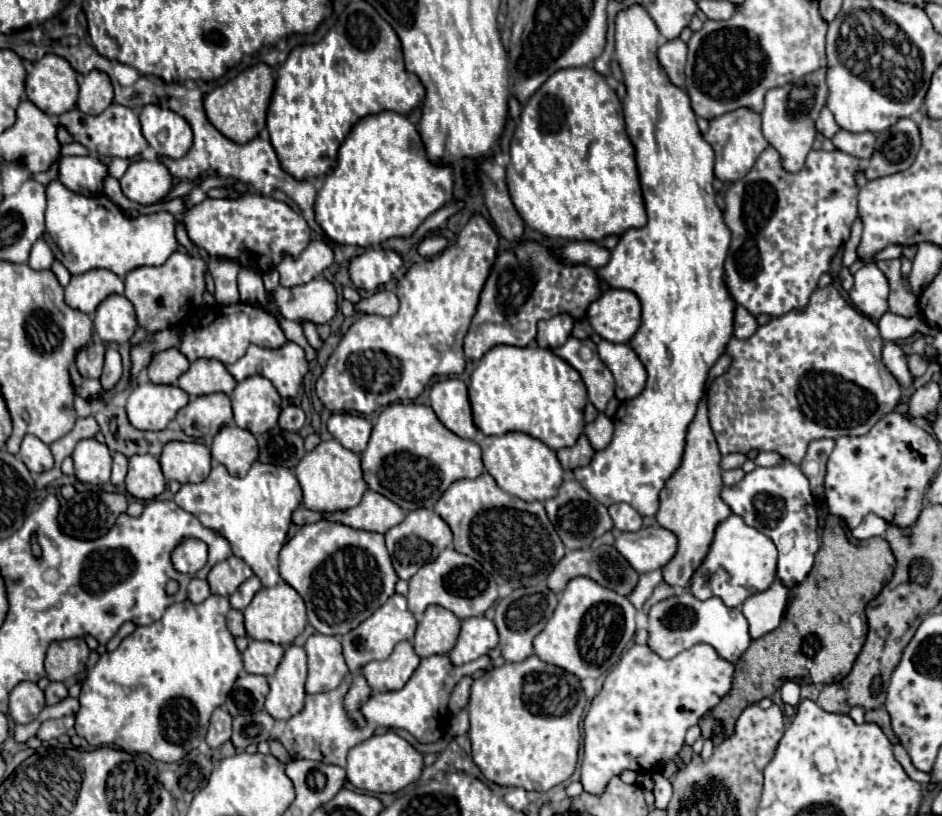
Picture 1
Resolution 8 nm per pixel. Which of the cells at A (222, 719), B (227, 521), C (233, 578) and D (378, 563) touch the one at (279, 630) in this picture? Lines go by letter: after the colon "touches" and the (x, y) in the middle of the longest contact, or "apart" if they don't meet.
A: apart
B: touches (271, 586)
C: apart
D: touches (300, 596)

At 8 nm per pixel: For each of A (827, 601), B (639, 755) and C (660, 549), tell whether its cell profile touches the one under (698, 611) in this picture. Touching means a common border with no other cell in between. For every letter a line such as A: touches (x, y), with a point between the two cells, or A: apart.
A: touches (743, 652)
B: touches (689, 648)
C: apart

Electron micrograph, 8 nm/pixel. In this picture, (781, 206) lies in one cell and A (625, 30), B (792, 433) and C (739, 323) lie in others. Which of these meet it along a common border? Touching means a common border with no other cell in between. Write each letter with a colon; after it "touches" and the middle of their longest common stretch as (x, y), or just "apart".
A: touches (725, 258)
B: touches (797, 310)
C: touches (746, 309)

